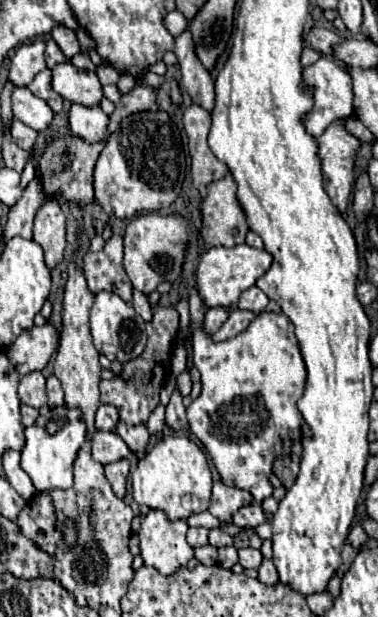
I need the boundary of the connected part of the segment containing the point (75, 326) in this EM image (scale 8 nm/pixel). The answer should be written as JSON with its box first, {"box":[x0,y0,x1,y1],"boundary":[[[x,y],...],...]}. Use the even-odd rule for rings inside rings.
{"box":[54,265,100,435],"boundary":[[[76,265],[68,267],[68,281],[64,289],[64,311],[62,311],[62,329],[60,329],[60,345],[54,361],[54,375],[60,379],[62,389],[66,393],[66,407],[70,409],[80,409],[82,419],[86,423],[86,435],[94,435],[94,415],[96,409],[100,407],[100,393],[98,393],[98,383],[100,383],[100,363],[98,363],[98,351],[94,349],[92,335],[90,335],[90,325],[88,325],[88,315],[92,307],[92,293],[86,287],[86,279],[82,271]]]}

